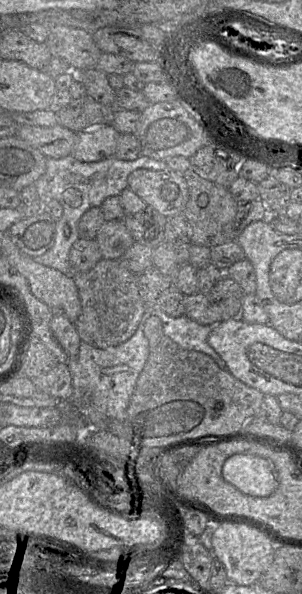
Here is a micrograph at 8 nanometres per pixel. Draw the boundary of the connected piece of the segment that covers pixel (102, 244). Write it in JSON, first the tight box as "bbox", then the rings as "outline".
{"bbox":[97,220,134,260],"outline":[[[123,220],[105,221],[98,231],[97,241],[102,259],[119,260],[134,244]]]}

